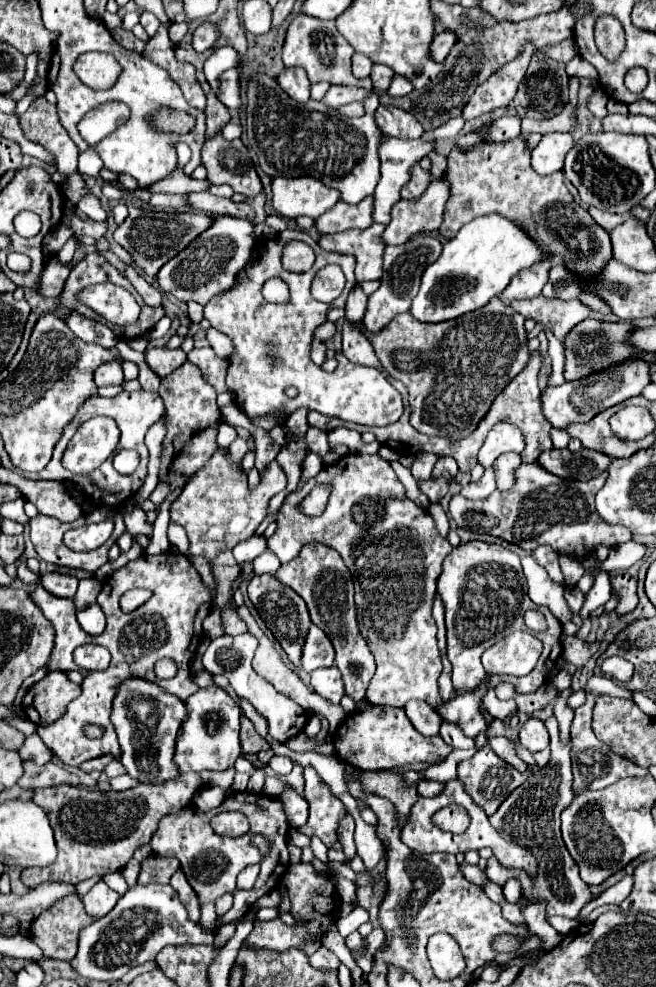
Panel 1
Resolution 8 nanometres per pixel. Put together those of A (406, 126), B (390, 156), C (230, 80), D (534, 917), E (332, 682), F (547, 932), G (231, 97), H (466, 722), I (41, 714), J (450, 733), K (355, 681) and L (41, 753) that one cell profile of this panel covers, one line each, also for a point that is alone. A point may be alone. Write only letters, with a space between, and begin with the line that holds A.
A
B
C G
D F
E
H
I
J
K
L

